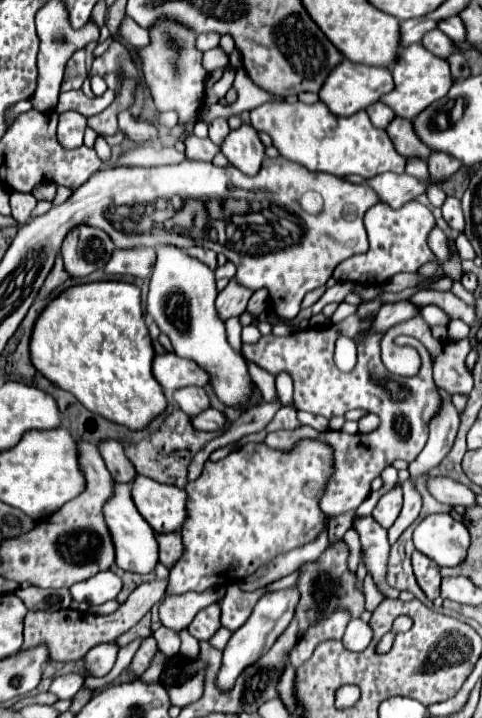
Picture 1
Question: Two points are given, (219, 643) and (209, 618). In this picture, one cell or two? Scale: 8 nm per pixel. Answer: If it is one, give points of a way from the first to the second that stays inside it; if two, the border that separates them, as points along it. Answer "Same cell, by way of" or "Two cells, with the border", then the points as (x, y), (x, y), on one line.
Two cells, with the border (210, 640), (211, 637), (213, 637), (213, 635), (222, 626)

